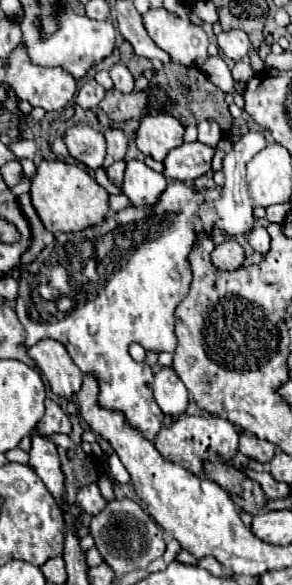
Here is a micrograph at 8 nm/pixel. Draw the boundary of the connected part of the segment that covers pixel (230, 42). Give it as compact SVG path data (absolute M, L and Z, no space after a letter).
M221 31L217 35L217 43L223 55L233 61L241 61L251 49L251 41L243 31Z

